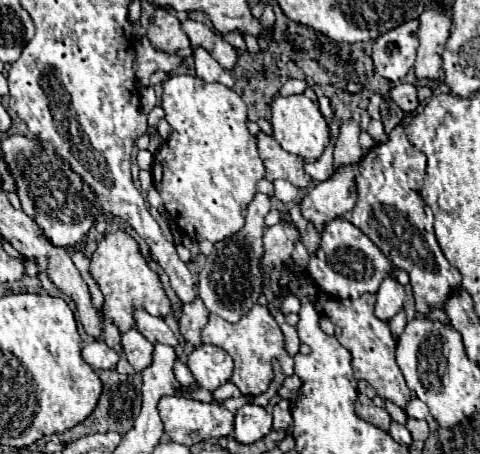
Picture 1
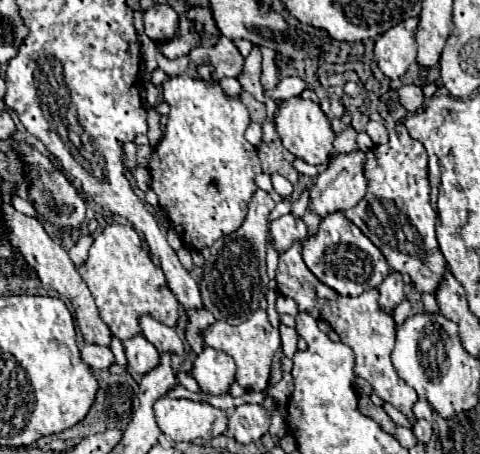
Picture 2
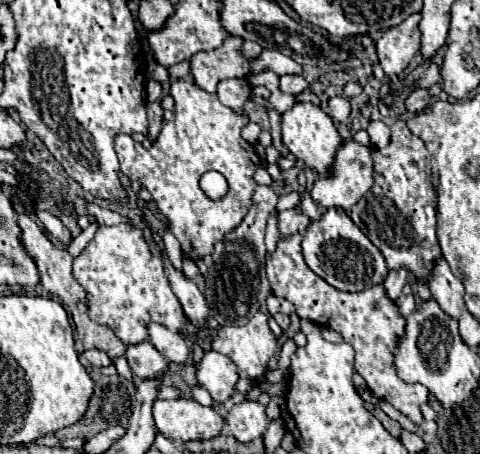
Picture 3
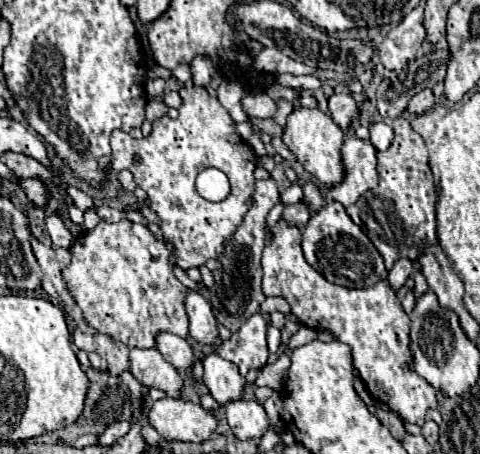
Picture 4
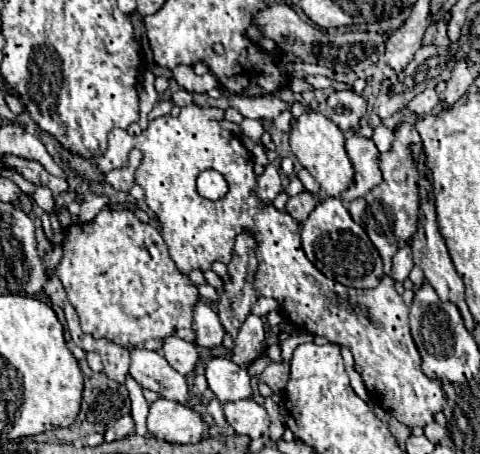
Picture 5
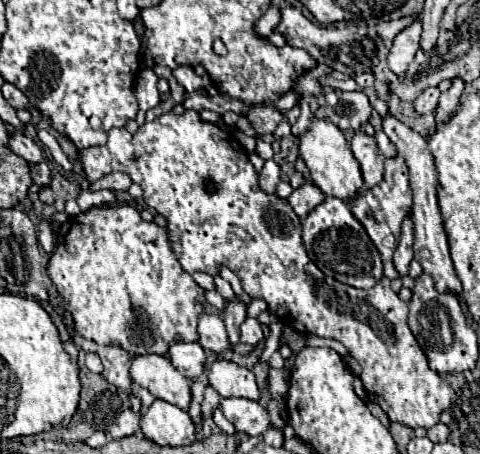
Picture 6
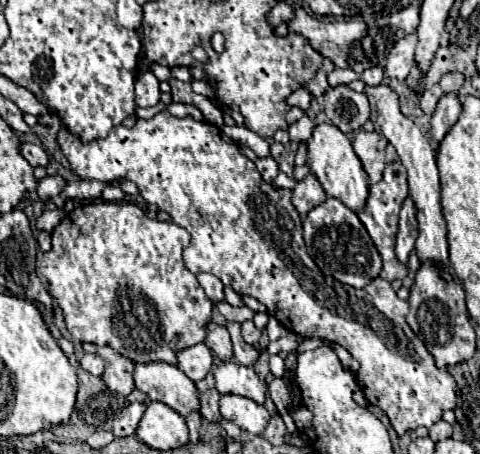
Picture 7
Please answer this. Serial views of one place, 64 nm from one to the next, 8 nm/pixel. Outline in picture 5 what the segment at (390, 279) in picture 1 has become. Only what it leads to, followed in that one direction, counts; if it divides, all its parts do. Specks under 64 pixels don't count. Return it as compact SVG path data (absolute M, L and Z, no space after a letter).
M410 242L402 248L398 248L396 256L394 256L394 266L392 266L392 278L398 282L404 282L412 270L412 248Z

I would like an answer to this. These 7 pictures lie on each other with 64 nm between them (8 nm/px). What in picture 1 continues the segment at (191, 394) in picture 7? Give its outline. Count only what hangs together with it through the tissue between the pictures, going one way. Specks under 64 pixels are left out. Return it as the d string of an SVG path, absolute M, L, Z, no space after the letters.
M136 328L122 334L124 356L136 372L142 372L144 368L148 368L148 364L152 364L152 348L154 346Z

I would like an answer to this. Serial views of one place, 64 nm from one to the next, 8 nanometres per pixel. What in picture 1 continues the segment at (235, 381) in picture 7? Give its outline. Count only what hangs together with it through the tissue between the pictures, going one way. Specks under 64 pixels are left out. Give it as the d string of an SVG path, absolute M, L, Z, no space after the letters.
M202 344L188 356L188 368L194 374L196 384L212 392L230 380L234 364L228 352L224 352L222 348Z

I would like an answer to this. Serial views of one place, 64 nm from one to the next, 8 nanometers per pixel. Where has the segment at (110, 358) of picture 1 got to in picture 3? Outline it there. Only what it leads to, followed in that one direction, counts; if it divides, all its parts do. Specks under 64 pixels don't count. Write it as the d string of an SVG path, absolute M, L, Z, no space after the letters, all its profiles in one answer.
M86 350L84 358L88 360L90 366L110 366L110 358L102 350Z

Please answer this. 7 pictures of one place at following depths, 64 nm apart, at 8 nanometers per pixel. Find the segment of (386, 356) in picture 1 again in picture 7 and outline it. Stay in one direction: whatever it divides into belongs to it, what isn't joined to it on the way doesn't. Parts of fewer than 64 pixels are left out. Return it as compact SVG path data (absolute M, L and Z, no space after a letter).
M162 110L148 120L138 118L132 128L118 124L104 140L92 140L88 144L84 144L80 136L72 136L72 132L62 126L56 142L80 178L94 178L102 182L114 178L132 180L148 204L156 204L160 210L170 214L174 224L186 228L192 236L190 246L184 250L184 264L190 272L210 272L218 276L236 294L252 296L262 302L282 326L284 318L288 318L290 328L304 338L322 338L344 346L360 362L360 370L356 372L358 386L370 404L388 414L398 436L418 426L430 428L446 410L456 408L456 380L448 370L436 370L434 356L406 324L404 318L408 314L408 302L400 300L390 282L382 278L372 280L360 290L340 282L336 282L336 286L328 286L324 274L306 252L302 222L290 200L292 190L264 184L254 162L242 156L232 138L214 124L196 122L190 116L176 118L168 110Z

